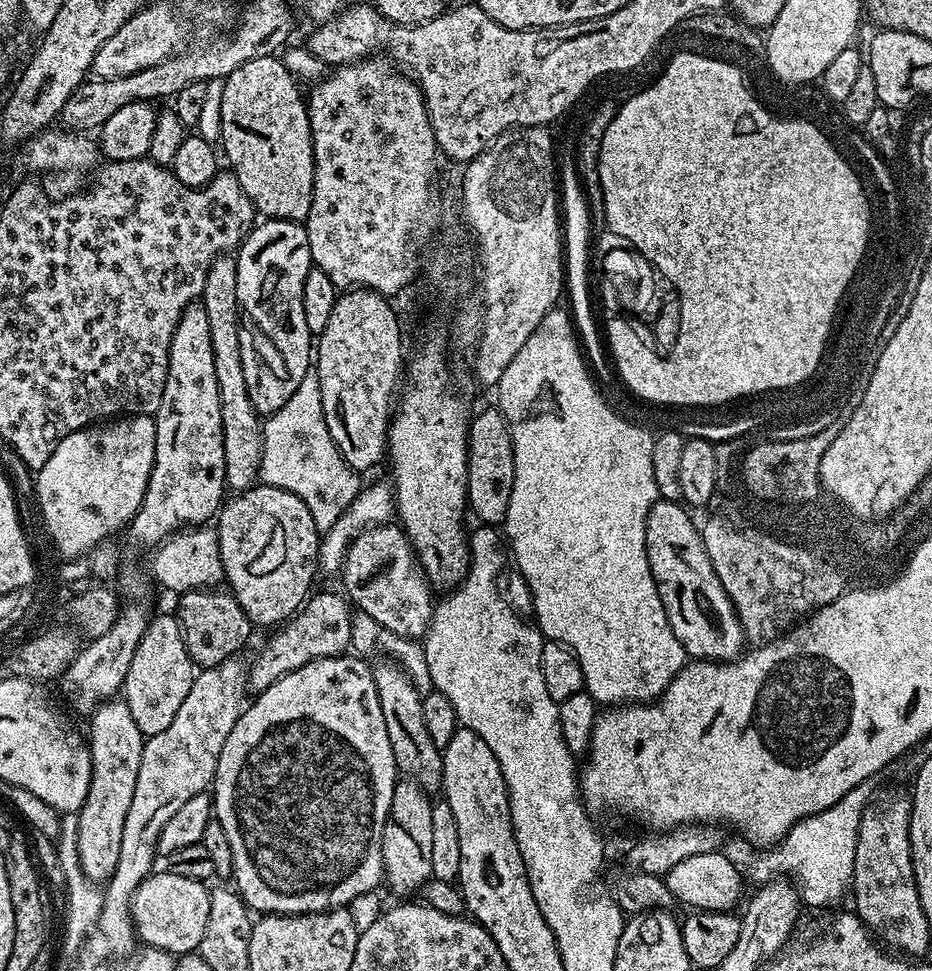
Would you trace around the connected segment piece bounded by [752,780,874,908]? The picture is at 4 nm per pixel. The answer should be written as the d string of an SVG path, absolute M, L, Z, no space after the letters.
M864 780L854 790L846 794L834 806L818 814L799 820L780 839L779 844L769 847L765 856L760 856L752 864L752 876L758 882L777 878L791 878L800 899L812 908L824 908L835 900L840 900L849 891L854 870L854 854L858 846L858 830L865 808L872 803L872 780Z

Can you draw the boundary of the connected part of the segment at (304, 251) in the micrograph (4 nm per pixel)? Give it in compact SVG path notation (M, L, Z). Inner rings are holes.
M265 219L248 233L235 257L238 302L244 300L242 308L248 308L248 316L252 316L252 332L256 332L256 336L248 336L248 348L252 348L252 352L242 352L242 356L248 356L248 360L242 360L242 370L246 370L246 380L252 380L252 376L276 376L276 384L246 384L246 390L250 390L250 402L256 412L271 414L286 406L290 394L298 390L298 382L302 382L314 360L314 334L306 326L306 314L302 310L302 286L306 274L314 266L307 227L295 220Z

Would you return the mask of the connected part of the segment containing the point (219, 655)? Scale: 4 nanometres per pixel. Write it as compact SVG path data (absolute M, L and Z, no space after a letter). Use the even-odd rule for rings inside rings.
M195 588L193 592L185 592L179 597L180 612L178 619L182 626L182 634L186 642L186 650L190 654L193 665L203 670L213 668L222 662L233 659L244 648L244 643L252 636L254 625L252 619L238 606L231 591Z

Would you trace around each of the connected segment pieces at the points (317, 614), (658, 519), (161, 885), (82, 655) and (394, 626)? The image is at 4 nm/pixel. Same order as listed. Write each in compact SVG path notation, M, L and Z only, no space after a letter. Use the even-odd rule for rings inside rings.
M339 591L338 593L318 592L309 595L304 607L283 627L273 631L276 633L273 634L272 640L266 641L264 649L257 654L256 661L254 659L251 661L248 670L248 687L253 693L265 692L271 684L278 682L278 678L318 658L342 656L351 649L350 622L353 609L349 601Z
M657 500L652 505L646 522L646 552L650 562L650 572L658 586L658 594L662 598L662 606L666 610L666 618L674 630L674 638L682 642L685 653L692 660L710 660L713 662L731 662L745 651L746 641L740 620L736 616L734 606L722 586L718 582L718 574L707 556L703 545L701 529L688 517L689 509L683 503L674 500Z
M167 870L153 871L151 876L140 883L132 899L132 925L136 927L139 943L173 954L197 951L206 934L206 922L210 919L211 897L209 885L205 881L186 878Z
M125 603L114 626L110 626L106 634L89 639L88 644L81 647L58 681L61 694L68 699L74 711L91 714L98 705L113 699L123 689L126 670L130 670L130 662L134 662L134 650L138 650L138 642L142 642L149 619L150 611L146 605Z
M399 523L380 524L358 534L344 559L343 576L343 591L359 611L370 614L374 622L407 640L423 637L432 621L433 589Z

